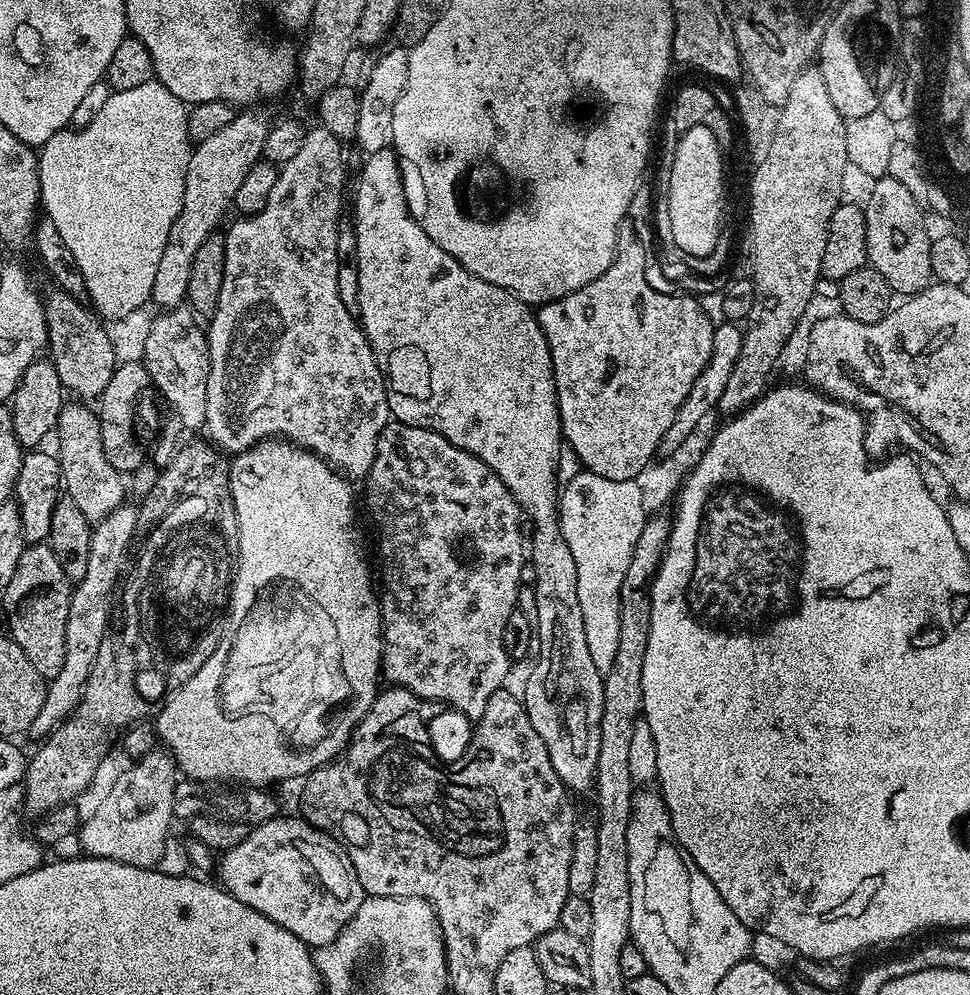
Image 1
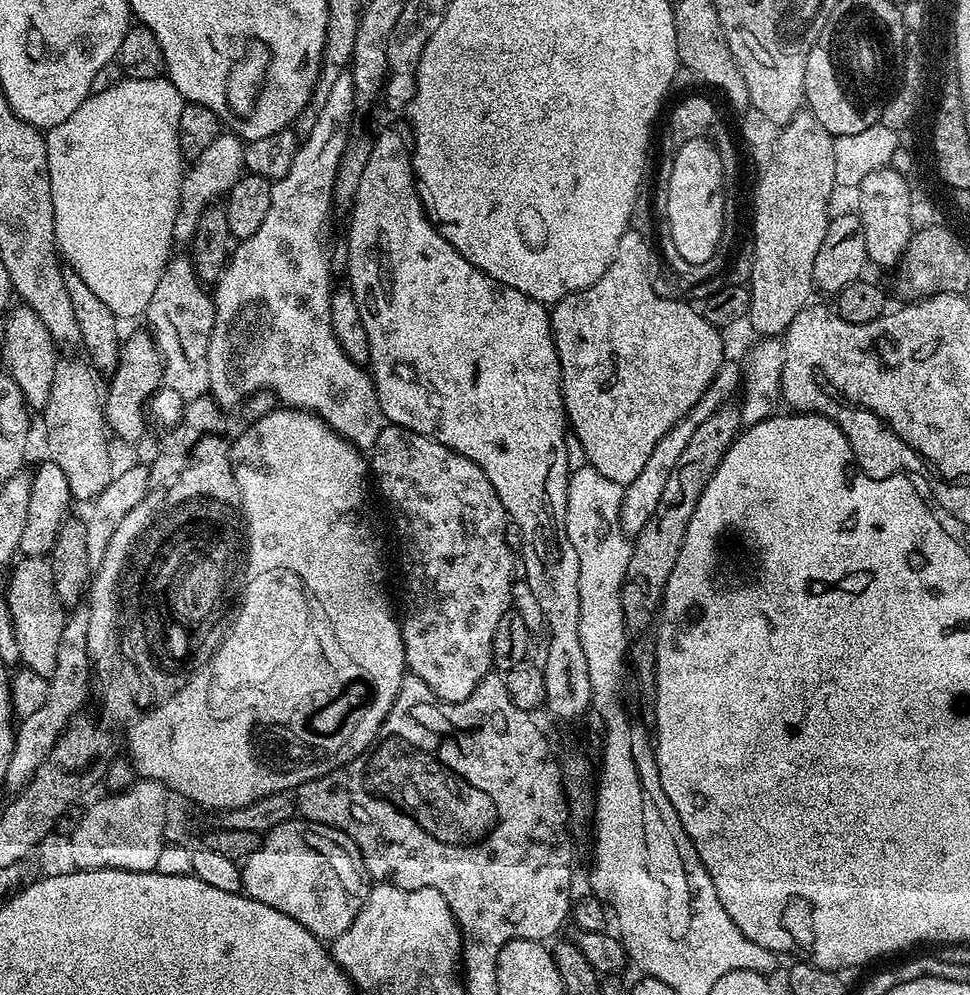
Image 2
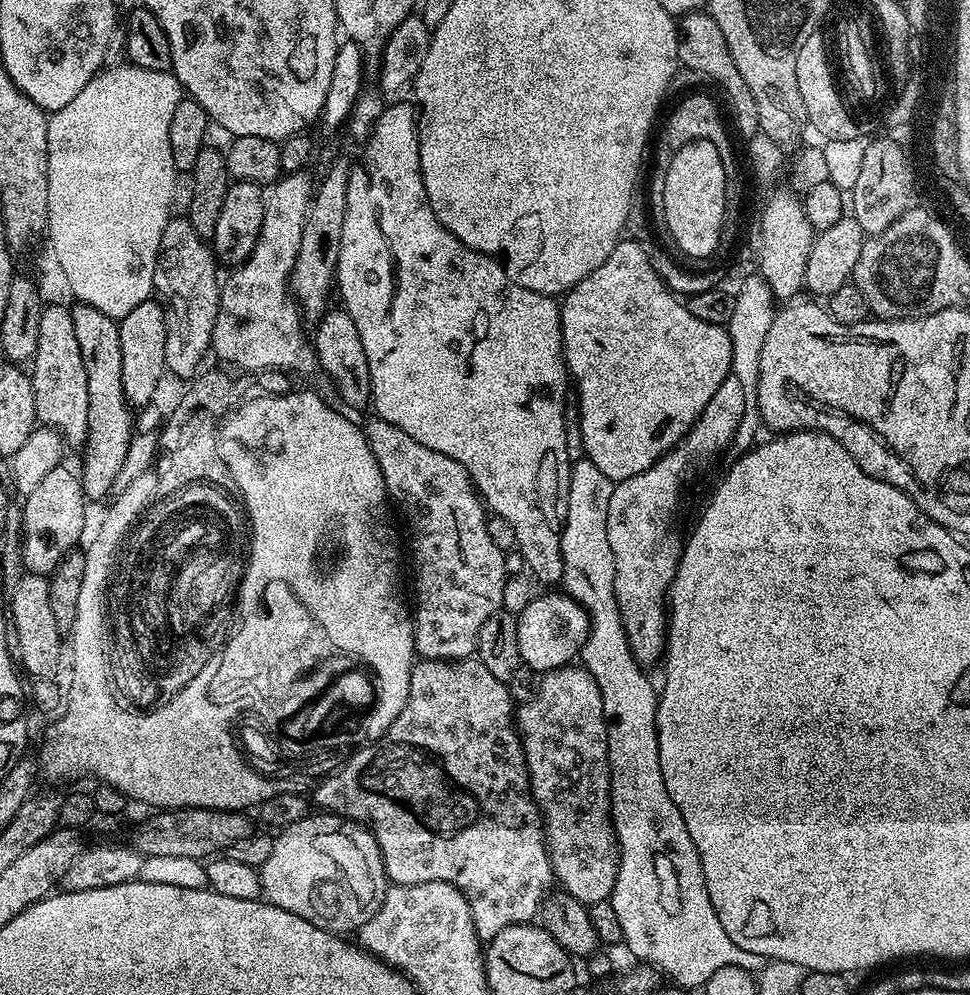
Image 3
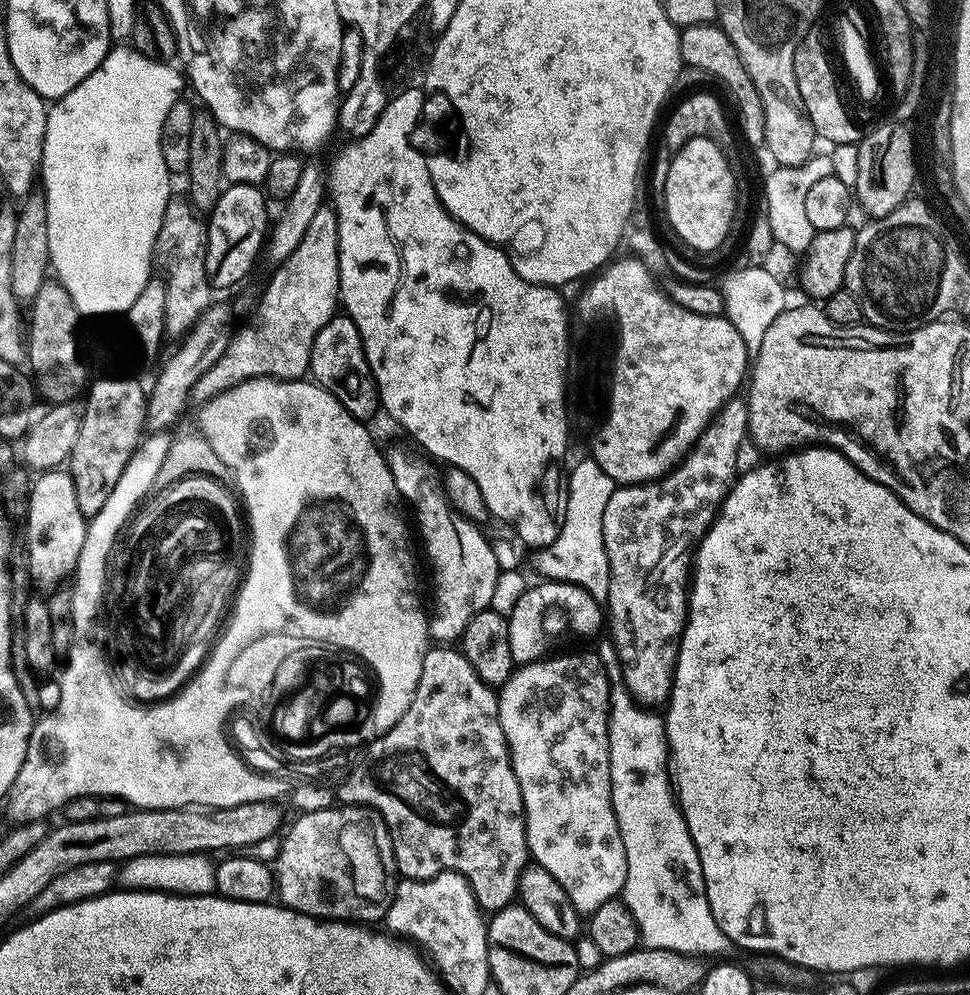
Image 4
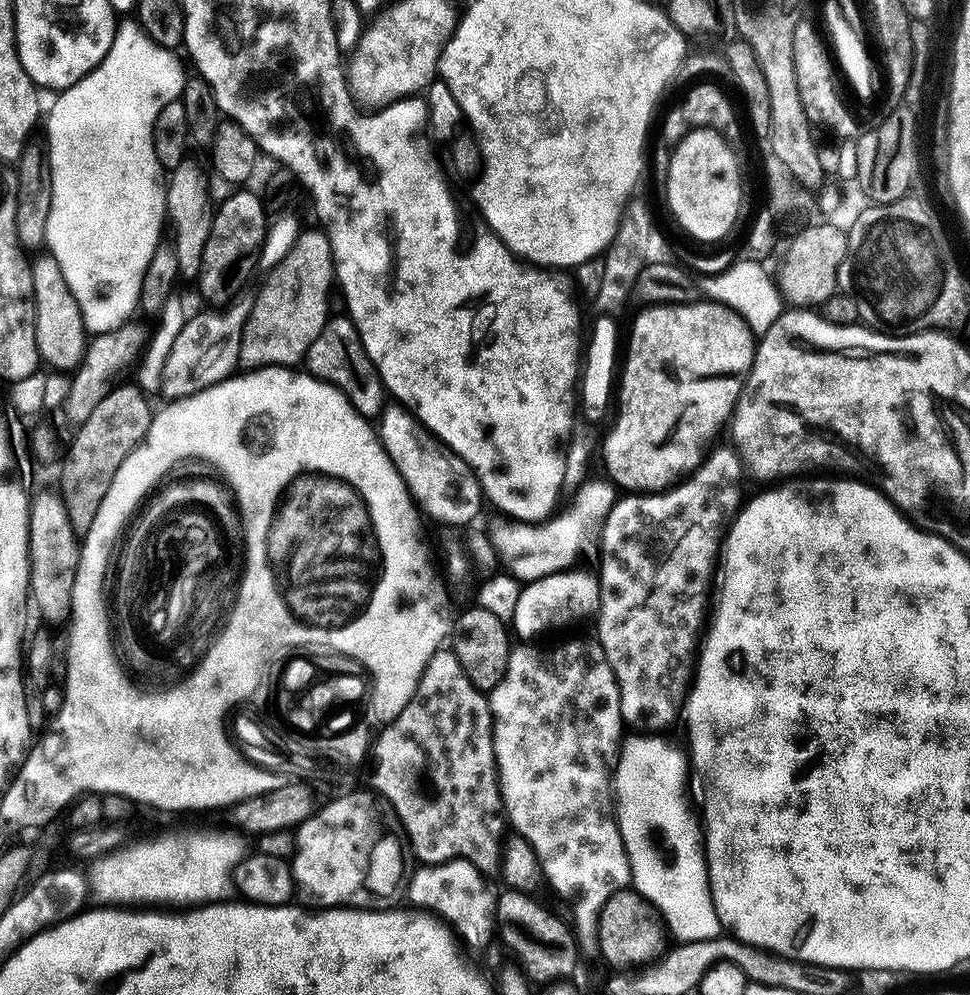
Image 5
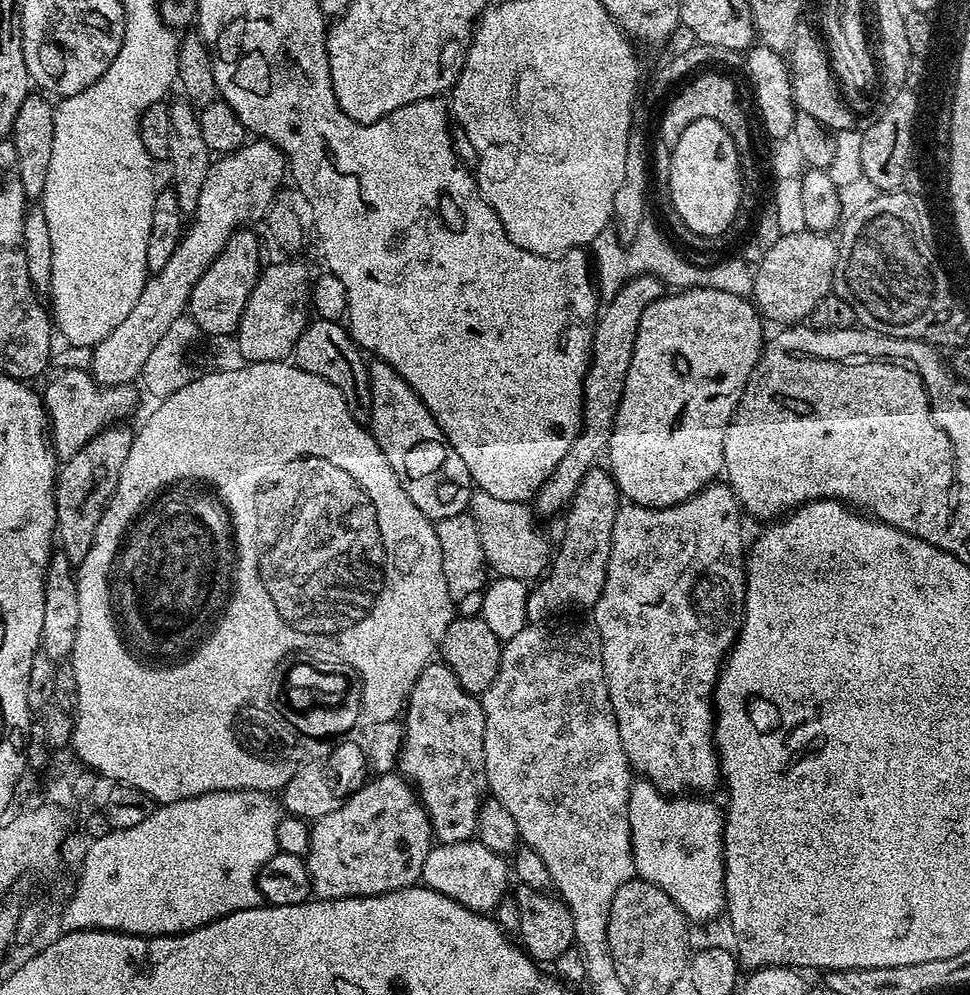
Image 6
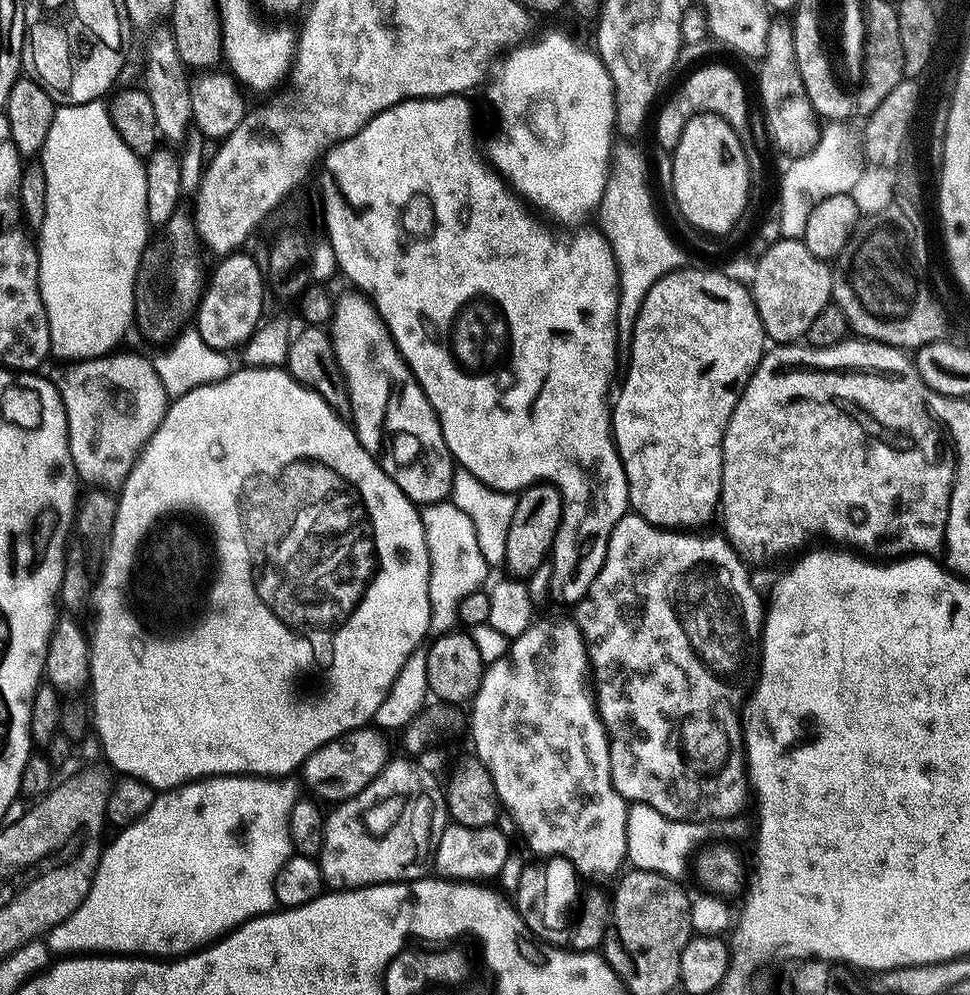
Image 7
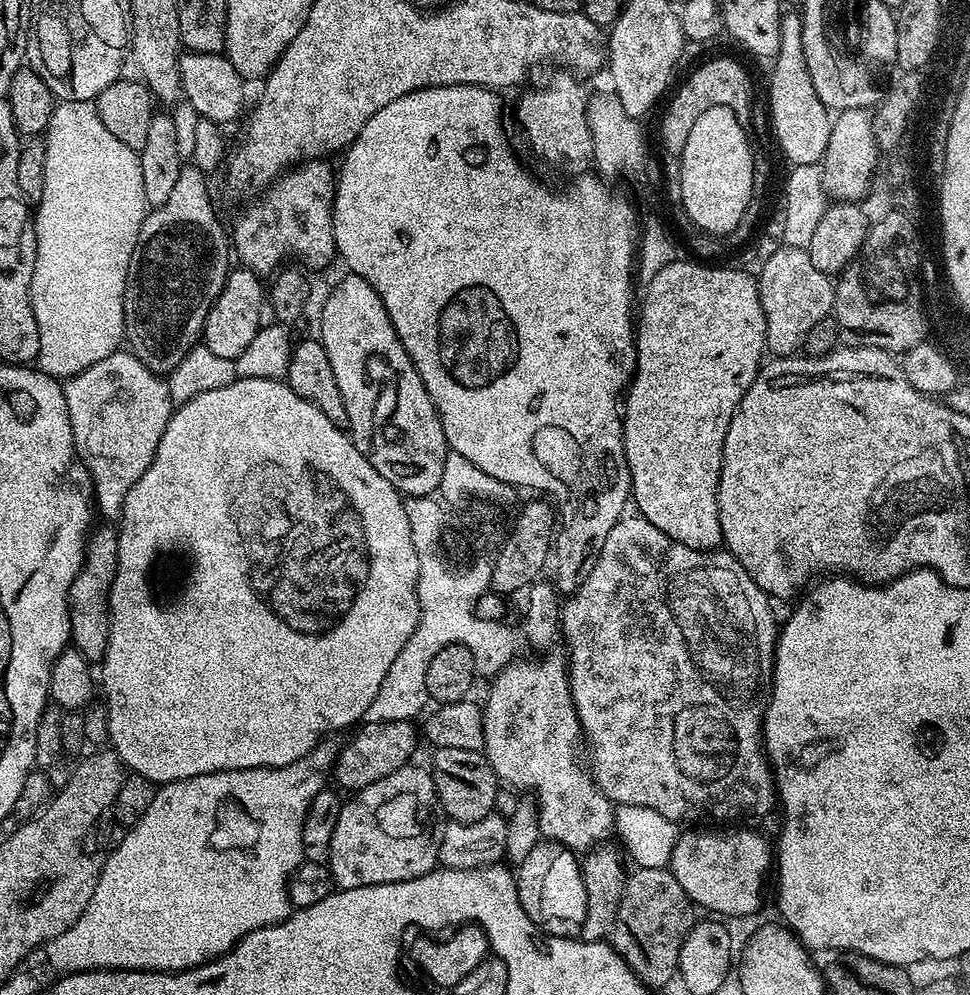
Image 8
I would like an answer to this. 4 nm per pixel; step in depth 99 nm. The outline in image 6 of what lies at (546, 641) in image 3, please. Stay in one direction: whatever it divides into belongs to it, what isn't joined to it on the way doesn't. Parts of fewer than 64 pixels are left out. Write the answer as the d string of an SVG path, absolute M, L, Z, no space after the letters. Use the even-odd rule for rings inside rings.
M591 470L584 476L576 496L572 498L567 509L568 521L564 524L564 537L560 540L560 553L555 553L554 567L533 587L528 594L528 620L544 622L549 618L560 618L563 612L576 612L579 608L591 610L595 608L602 594L602 586L606 582L608 563L610 562L610 546L614 534L614 522L622 507L622 497L615 480L607 471Z

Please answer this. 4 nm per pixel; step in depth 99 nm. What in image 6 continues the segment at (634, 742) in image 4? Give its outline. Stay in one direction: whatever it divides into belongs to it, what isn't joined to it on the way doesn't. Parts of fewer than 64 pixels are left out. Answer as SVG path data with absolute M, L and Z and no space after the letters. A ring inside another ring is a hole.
M640 778L630 790L628 813L632 831L632 861L636 864L635 875L649 880L654 886L666 890L670 898L682 910L689 921L712 920L726 908L724 898L724 818L725 813L716 809L712 798L677 798L665 794L651 782Z

